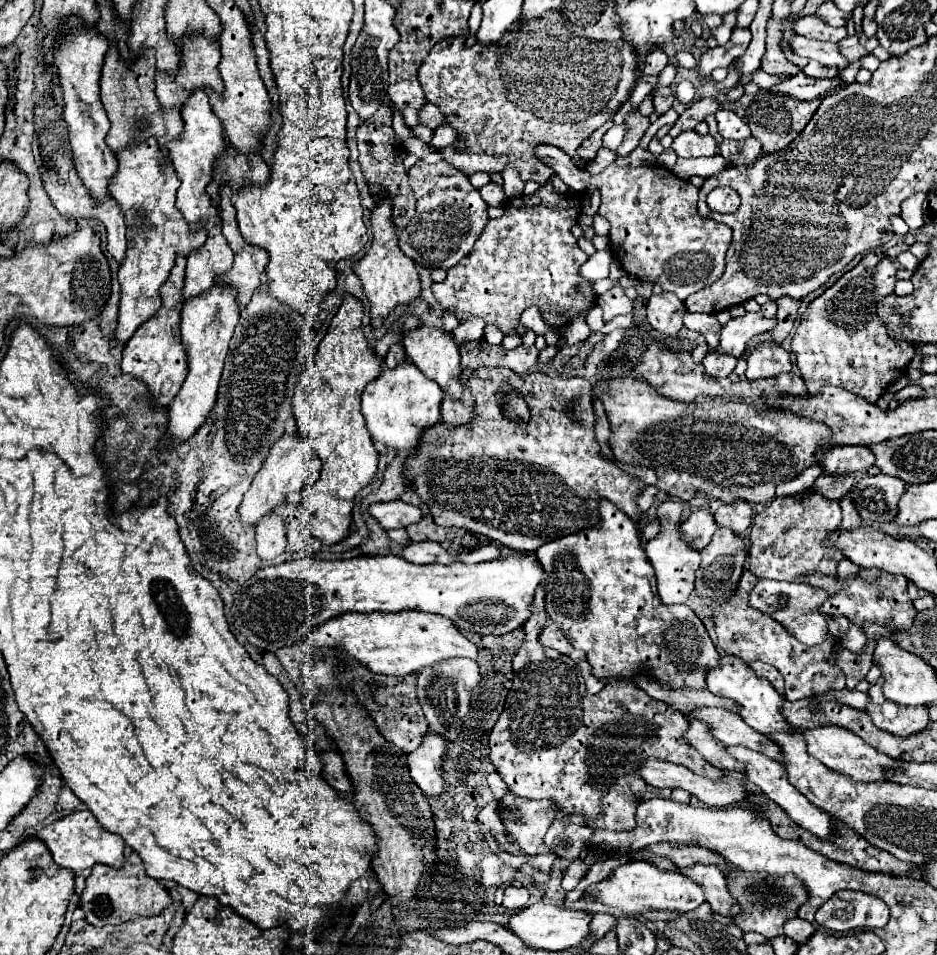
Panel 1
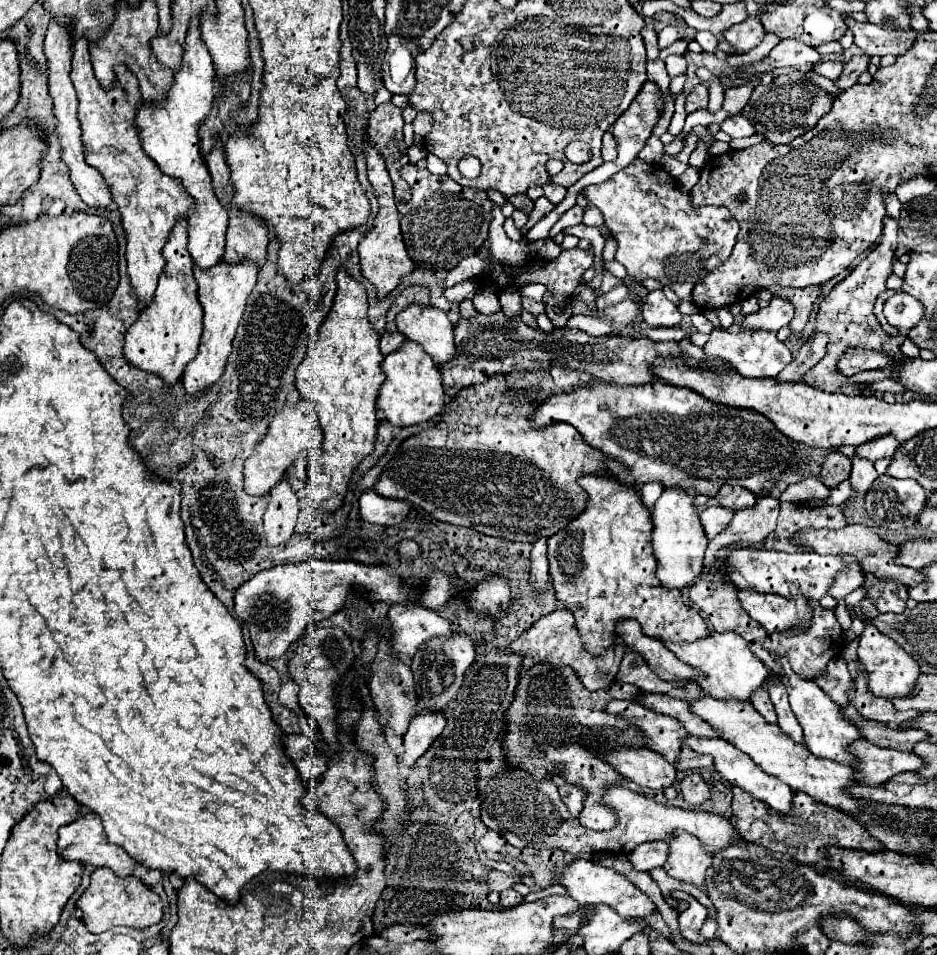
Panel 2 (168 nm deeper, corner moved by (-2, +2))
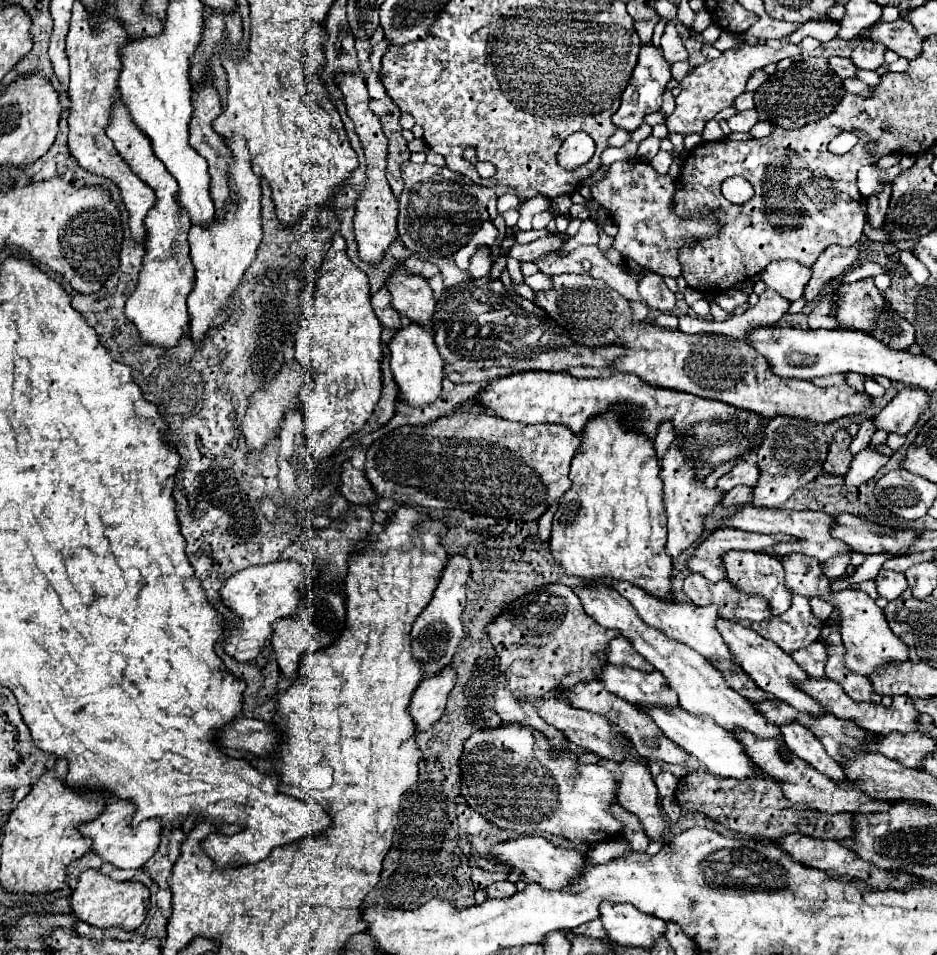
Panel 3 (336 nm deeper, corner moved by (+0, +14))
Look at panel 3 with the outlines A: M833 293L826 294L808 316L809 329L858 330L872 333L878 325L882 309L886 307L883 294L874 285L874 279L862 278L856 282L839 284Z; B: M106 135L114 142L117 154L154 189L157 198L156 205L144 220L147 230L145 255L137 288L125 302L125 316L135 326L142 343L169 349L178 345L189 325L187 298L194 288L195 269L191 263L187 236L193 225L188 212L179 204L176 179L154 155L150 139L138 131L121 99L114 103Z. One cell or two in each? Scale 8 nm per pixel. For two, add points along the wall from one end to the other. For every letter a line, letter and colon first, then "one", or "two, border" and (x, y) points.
A: two, border (833, 293), (834, 315), (840, 328)
B: one

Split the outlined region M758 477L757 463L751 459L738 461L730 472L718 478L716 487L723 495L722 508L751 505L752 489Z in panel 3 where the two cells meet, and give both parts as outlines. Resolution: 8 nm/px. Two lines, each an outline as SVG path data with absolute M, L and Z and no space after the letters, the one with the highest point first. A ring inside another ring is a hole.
M740 460L730 472L718 478L716 487L722 494L729 492L734 486L743 485L753 487L756 484L756 481L758 481L758 477L759 469L754 460Z
M734 486L729 492L722 494L722 508L732 508L732 506L736 506L736 508L739 509L746 505L751 505L752 489L753 487L749 486Z

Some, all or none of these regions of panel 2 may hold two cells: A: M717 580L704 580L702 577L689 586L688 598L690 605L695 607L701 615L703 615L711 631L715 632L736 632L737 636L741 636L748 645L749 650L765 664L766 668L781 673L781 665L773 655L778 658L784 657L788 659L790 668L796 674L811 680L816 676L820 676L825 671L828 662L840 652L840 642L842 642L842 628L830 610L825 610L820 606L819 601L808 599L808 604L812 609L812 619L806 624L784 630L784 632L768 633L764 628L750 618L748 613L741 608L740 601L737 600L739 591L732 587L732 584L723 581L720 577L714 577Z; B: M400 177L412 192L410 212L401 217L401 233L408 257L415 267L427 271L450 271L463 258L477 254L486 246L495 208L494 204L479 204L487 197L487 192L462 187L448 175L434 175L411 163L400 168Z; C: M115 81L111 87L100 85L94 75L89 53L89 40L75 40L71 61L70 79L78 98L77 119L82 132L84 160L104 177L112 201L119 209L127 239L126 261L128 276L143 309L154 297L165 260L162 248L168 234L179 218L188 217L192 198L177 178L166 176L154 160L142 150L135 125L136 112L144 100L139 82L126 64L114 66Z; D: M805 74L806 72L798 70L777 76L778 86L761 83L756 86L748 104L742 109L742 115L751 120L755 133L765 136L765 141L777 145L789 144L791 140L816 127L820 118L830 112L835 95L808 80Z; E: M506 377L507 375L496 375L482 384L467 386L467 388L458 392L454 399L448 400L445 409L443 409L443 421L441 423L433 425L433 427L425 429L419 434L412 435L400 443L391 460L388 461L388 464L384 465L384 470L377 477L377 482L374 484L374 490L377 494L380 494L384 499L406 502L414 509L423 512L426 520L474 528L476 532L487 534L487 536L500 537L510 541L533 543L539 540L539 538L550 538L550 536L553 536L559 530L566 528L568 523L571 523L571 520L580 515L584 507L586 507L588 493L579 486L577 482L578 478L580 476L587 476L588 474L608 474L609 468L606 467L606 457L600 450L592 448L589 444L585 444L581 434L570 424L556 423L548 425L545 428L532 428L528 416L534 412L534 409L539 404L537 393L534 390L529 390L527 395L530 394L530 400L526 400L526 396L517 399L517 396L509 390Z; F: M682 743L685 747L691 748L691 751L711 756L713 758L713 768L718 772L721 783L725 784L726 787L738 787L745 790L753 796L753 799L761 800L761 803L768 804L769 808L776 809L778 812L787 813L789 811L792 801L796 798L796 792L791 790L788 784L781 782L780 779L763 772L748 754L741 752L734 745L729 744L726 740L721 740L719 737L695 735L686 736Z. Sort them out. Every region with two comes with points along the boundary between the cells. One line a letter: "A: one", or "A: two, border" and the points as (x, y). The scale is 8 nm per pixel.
A: one
B: one
C: one
D: one
E: one
F: one

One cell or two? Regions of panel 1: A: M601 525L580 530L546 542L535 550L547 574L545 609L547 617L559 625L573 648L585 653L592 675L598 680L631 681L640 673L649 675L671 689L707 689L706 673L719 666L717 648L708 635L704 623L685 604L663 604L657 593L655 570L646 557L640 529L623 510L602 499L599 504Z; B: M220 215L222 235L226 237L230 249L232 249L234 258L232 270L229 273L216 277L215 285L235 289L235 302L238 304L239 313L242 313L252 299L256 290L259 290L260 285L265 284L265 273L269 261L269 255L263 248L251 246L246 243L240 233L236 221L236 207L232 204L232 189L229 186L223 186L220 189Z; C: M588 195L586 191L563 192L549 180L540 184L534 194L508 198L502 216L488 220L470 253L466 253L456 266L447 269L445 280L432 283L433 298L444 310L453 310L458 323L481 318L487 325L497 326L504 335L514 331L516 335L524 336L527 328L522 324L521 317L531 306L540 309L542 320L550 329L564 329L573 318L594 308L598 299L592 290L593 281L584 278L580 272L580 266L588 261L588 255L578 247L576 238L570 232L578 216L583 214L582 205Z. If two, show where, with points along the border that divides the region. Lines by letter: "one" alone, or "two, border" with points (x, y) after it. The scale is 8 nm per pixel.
A: one
B: one
C: one

